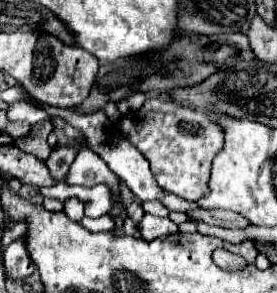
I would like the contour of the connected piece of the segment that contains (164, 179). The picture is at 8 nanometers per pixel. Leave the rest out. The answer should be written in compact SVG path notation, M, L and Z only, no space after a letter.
M148 99L136 113L120 119L118 129L128 135L132 145L146 155L158 185L188 201L198 201L208 191L210 165L222 149L224 135L220 125L206 111L180 107L172 101Z

